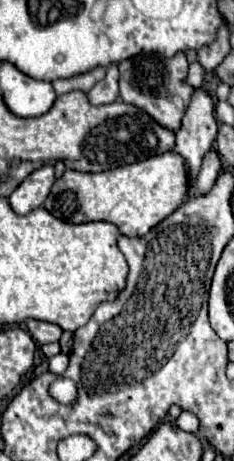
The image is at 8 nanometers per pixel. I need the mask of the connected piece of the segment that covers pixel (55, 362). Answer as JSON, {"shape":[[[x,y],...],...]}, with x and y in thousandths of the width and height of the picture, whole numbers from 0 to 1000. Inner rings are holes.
{"shape":[[[244,768],[244,772],[209,777],[209,803],[226,811],[269,811],[278,798],[286,798],[286,790],[295,790],[295,772],[286,768]]]}

